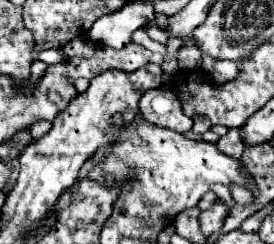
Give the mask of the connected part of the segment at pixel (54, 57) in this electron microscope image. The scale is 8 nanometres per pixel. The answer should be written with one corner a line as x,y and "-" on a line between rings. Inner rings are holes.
49,49
38,54
38,60
50,65
56,63
65,63
66,57
61,50

